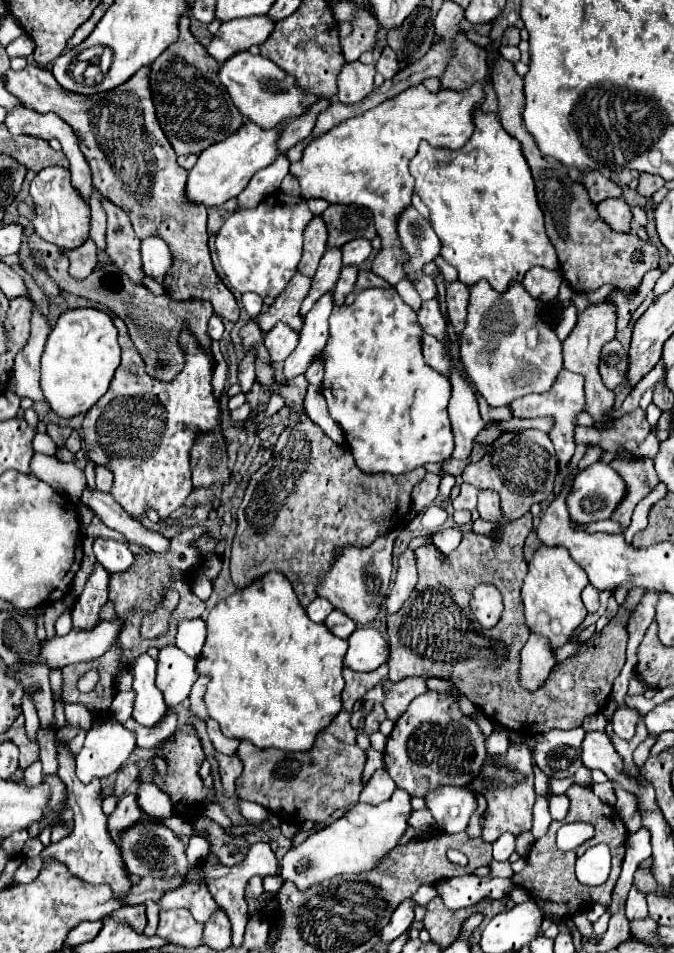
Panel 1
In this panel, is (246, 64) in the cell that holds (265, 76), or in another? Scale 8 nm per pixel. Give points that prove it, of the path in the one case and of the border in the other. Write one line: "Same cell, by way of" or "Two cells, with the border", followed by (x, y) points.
Same cell, by way of (258, 67)

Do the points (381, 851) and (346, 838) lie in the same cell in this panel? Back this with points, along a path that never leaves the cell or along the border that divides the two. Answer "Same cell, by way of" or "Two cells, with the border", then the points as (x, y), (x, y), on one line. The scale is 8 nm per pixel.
Same cell, by way of (374, 848)

